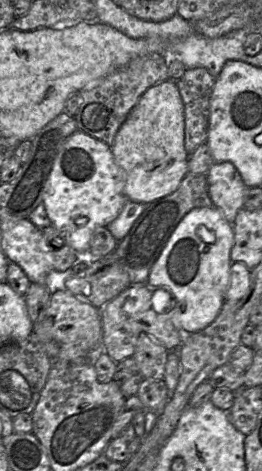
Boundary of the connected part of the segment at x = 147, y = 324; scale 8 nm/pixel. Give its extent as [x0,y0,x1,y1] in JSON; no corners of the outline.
[101,283,184,363]

